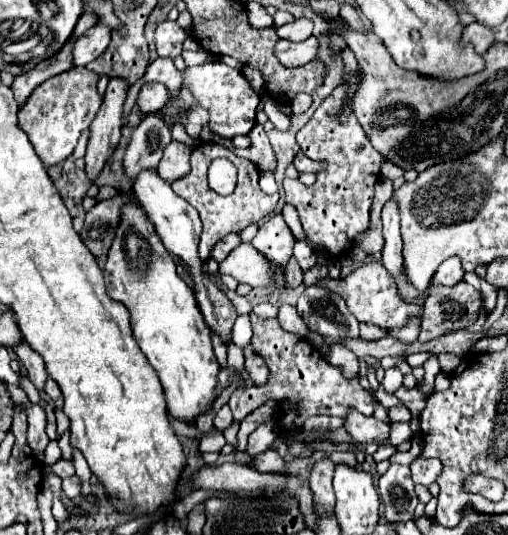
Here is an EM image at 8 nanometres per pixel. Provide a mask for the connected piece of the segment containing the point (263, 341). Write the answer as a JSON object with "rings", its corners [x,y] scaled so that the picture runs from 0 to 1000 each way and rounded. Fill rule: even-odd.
{"rings":[[[492,585],[492,600],[496,600],[496,615],[500,615],[500,626],[496,626],[494,643],[500,649],[500,660],[508,660],[512,667],[520,667],[528,690],[531,690],[531,705],[520,720],[500,720],[500,723],[488,723],[484,731],[461,731],[453,738],[453,764],[461,772],[461,783],[465,787],[476,787],[484,776],[492,776],[500,764],[508,764],[516,753],[524,750],[543,750],[543,757],[559,768],[559,776],[547,776],[547,802],[551,809],[563,806],[563,809],[583,809],[598,798],[598,787],[606,779],[618,779],[618,776],[657,776],[657,779],[681,779],[681,772],[689,764],[705,764],[709,772],[732,779],[736,772],[736,746],[709,723],[705,708],[701,712],[681,712],[673,705],[673,697],[646,682],[634,667],[634,660],[626,652],[618,652],[602,634],[579,626],[579,622],[567,622],[551,611],[547,596],[512,596],[504,593],[500,585]]]}

